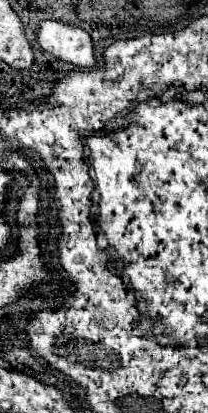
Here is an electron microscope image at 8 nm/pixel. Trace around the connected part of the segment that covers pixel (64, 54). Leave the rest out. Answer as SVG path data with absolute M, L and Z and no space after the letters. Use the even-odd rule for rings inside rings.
M44 20L38 26L38 46L44 52L64 62L70 62L74 66L80 66L80 68L98 66L92 36L78 26Z

